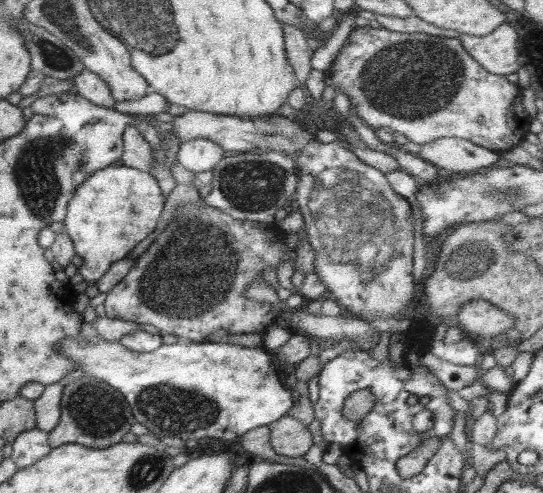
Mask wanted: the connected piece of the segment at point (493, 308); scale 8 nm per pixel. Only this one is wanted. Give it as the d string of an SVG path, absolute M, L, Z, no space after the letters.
M477 299L459 306L457 321L467 337L487 343L505 335L513 327L513 317L495 304Z

